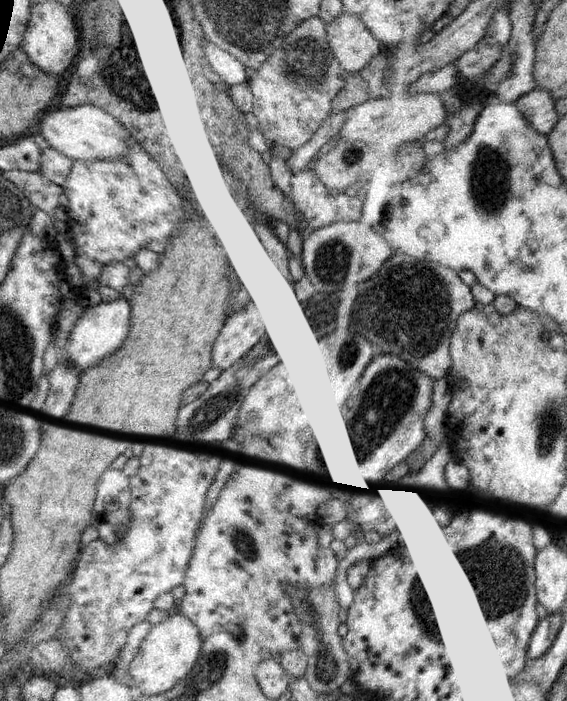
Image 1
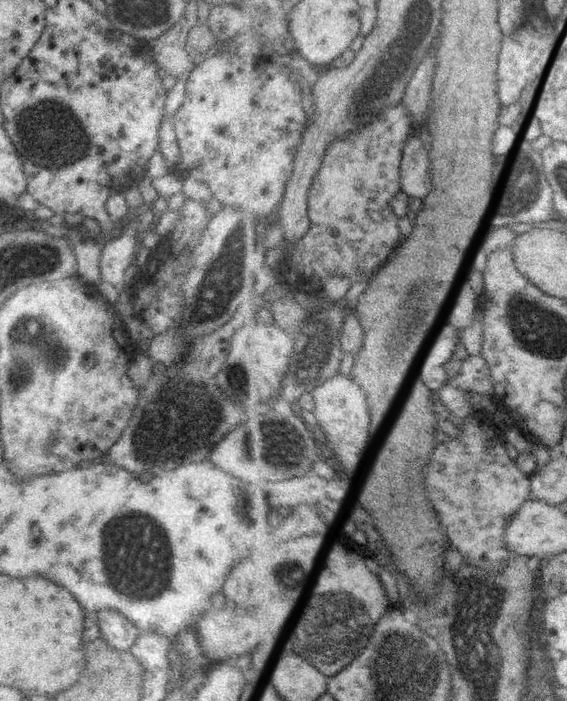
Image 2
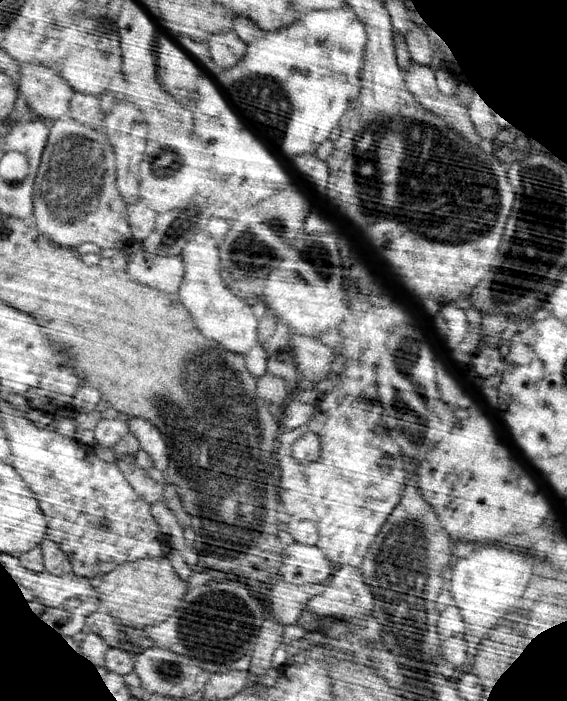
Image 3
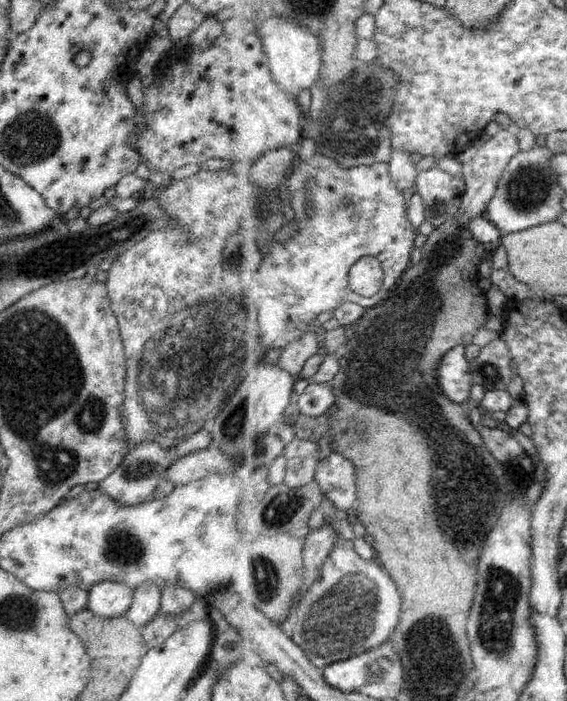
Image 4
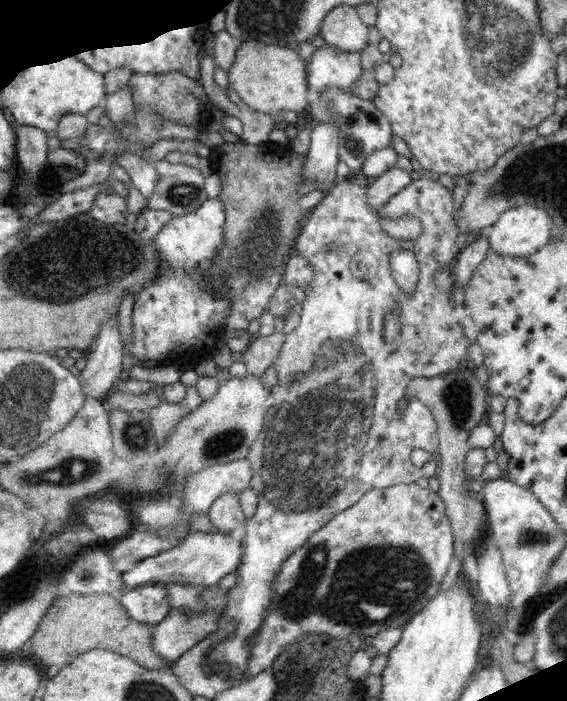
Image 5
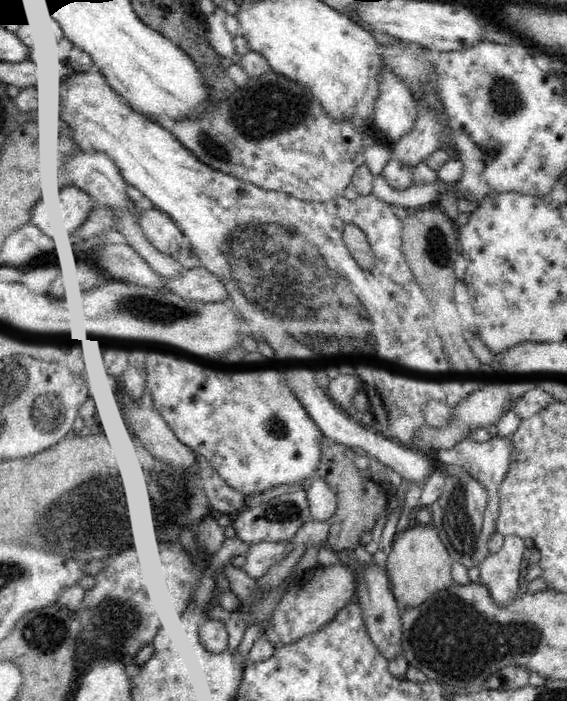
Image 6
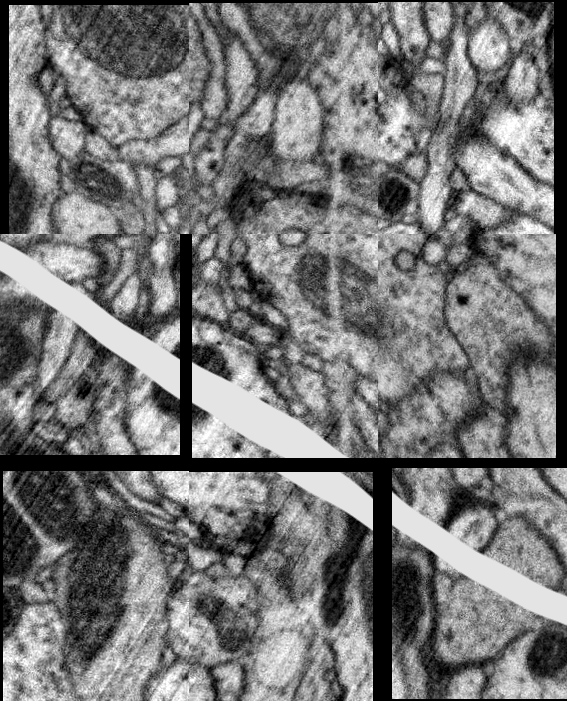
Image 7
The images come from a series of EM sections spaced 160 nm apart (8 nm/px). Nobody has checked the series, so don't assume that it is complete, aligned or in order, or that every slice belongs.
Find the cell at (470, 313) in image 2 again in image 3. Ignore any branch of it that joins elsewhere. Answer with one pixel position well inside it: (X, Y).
(143, 487)

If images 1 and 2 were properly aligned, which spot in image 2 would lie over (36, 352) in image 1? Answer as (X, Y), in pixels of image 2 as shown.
(493, 302)

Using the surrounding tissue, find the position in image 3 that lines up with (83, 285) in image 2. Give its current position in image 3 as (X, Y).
(461, 284)

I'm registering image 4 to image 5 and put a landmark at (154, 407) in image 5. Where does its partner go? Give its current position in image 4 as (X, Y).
(287, 485)

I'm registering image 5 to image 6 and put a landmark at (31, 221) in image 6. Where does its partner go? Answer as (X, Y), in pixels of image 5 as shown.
(134, 597)

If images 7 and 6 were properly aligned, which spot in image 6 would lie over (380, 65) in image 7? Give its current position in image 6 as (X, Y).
(566, 261)

